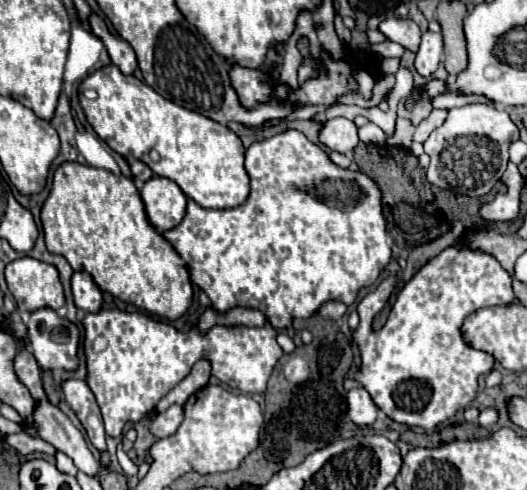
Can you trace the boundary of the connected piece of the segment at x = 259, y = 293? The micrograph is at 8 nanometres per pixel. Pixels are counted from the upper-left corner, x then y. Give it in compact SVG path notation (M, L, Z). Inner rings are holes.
M296 130L252 144L246 150L246 172L250 176L250 196L244 204L226 210L206 210L194 200L188 200L184 220L176 228L162 234L182 258L182 264L190 272L190 280L208 294L216 310L224 312L234 306L258 308L268 316L276 330L282 330L290 326L292 318L312 316L320 304L328 300L352 304L362 286L370 286L378 280L382 268L390 260L390 244L380 190L366 174L338 168L328 160L326 152L318 144L308 142L306 136ZM304 190L314 192L306 196L312 196L312 206L318 208L310 216L300 212ZM314 220L332 224L342 222L344 226L334 230L308 228Z

